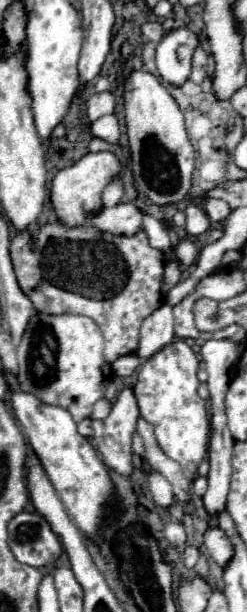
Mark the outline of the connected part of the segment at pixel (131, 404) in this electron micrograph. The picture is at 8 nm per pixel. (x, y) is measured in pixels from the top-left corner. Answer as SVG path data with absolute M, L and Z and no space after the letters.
M126 387L114 401L110 415L102 421L92 421L98 453L112 471L124 477L130 477L134 473L132 435L136 431L138 417L140 415L132 387Z

